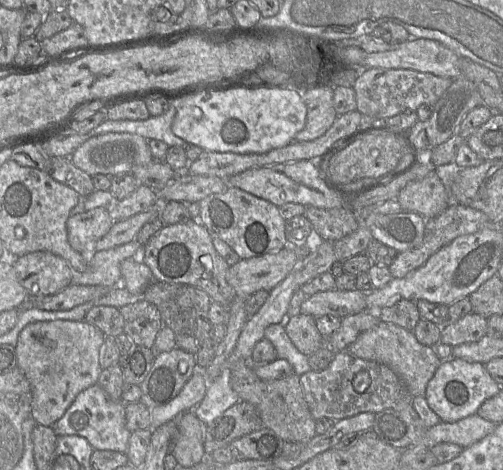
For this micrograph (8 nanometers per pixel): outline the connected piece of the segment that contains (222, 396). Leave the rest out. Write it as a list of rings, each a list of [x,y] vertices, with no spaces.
[[[224,367],[216,378],[210,379],[205,397],[193,409],[204,424],[209,425],[228,408],[241,401],[231,387],[230,377],[231,370]]]

